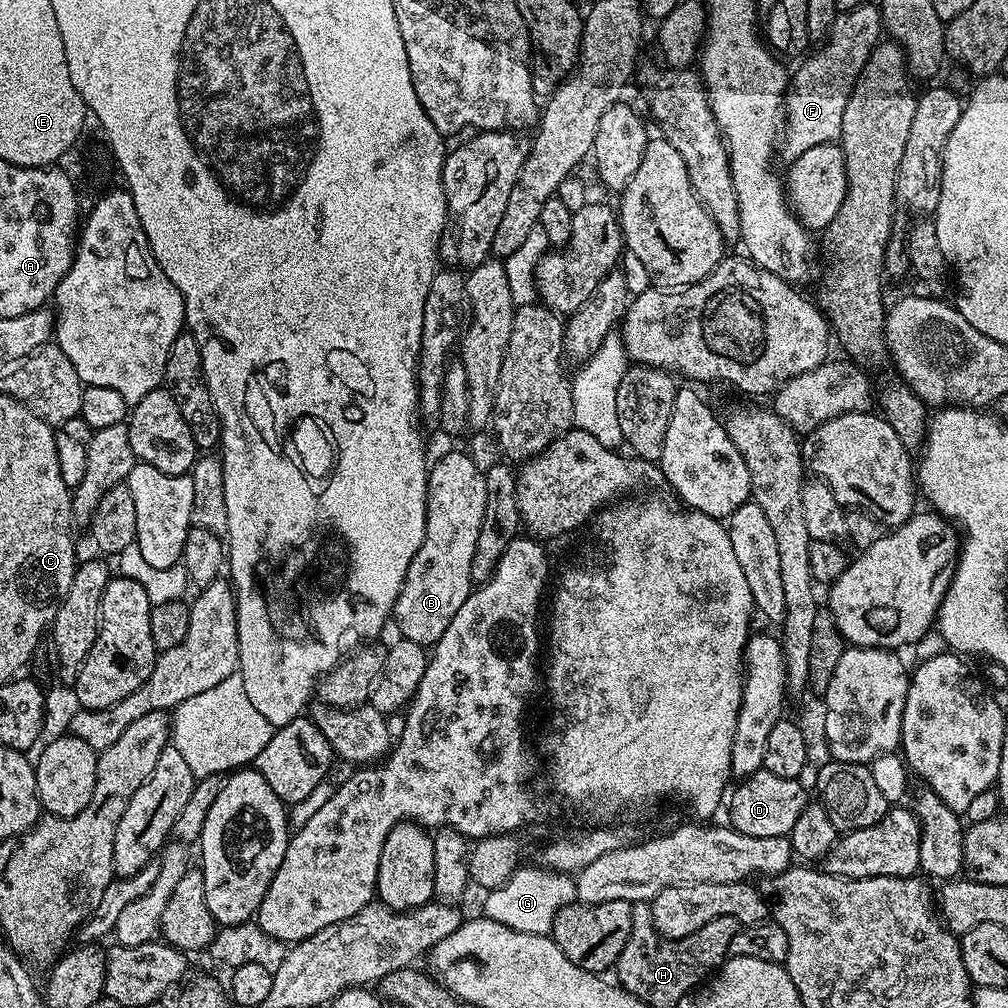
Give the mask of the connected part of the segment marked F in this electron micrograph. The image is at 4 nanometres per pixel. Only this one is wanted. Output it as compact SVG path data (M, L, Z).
M866 2L857 8L841 11L828 31L828 39L819 45L820 48L813 56L803 57L804 65L797 72L793 71L784 98L786 119L782 129L782 152L784 148L785 161L798 159L810 146L822 146L839 141L842 134L842 114L846 114L846 102L850 102L850 94L858 82L858 74L862 74L862 66L866 66L866 58L881 43L885 31L884 18L875 3Z

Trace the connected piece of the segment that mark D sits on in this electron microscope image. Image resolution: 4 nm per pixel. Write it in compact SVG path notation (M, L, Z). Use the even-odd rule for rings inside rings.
M763 770L741 779L737 784L740 785L736 789L733 787L730 792L730 800L732 796L730 824L743 836L754 838L788 836L794 830L794 822L798 822L802 810L810 802L810 796L804 793L805 785L800 780L778 778L778 774L770 774Z

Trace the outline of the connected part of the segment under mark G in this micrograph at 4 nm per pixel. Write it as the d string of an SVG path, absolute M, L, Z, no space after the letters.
M535 865L525 866L517 867L506 883L485 895L483 913L511 929L549 935L559 910L576 900L576 881L569 873L552 872Z

